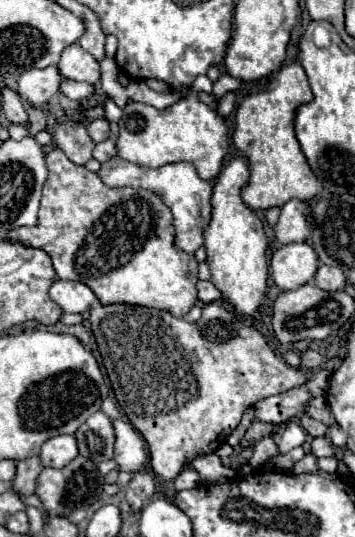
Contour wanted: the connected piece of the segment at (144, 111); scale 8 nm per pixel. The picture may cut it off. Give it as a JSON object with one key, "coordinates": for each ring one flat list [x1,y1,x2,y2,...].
{"coordinates":[[195,92,165,110,157,110,141,102,129,102,123,108,123,116,117,126,117,154,143,168,159,168,171,162,191,162,203,180,215,180,229,150,225,120,213,108,203,104]]}

